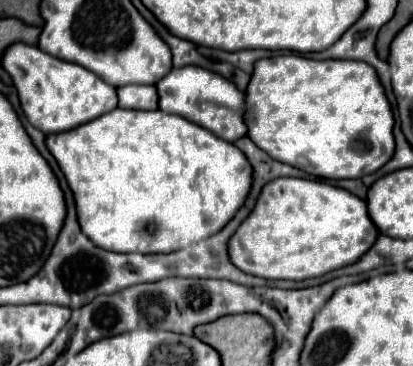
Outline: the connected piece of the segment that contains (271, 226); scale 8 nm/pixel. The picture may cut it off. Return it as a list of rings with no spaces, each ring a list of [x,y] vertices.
[[[277,178],[269,182],[257,200],[257,206],[239,228],[241,236],[237,230],[237,234],[233,234],[233,238],[229,240],[229,256],[233,258],[233,264],[247,274],[257,274],[261,278],[273,280],[317,278],[331,270],[355,264],[379,236],[365,200],[345,188],[305,178]]]

